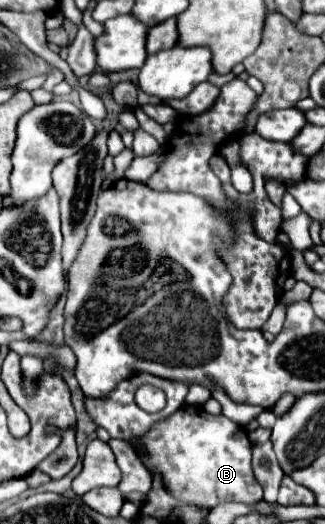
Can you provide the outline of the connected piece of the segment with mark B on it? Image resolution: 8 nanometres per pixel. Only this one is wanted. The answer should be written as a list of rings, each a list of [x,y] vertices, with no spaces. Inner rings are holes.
[[[185,405],[169,419],[159,421],[147,437],[139,439],[149,457],[141,457],[151,473],[161,473],[169,491],[179,501],[201,507],[215,507],[221,501],[255,503],[263,499],[263,489],[253,477],[251,445],[247,431],[225,415],[209,415],[203,407]]]

